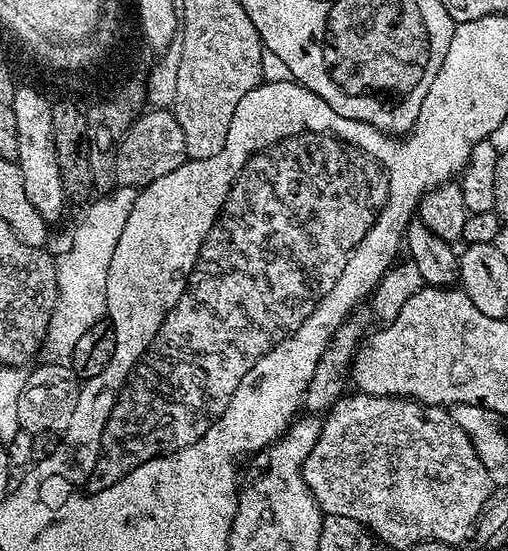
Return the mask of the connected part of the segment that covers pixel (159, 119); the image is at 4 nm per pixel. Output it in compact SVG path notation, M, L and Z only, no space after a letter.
M149 108L134 120L113 156L112 177L120 185L144 188L186 162L183 128L169 108Z

